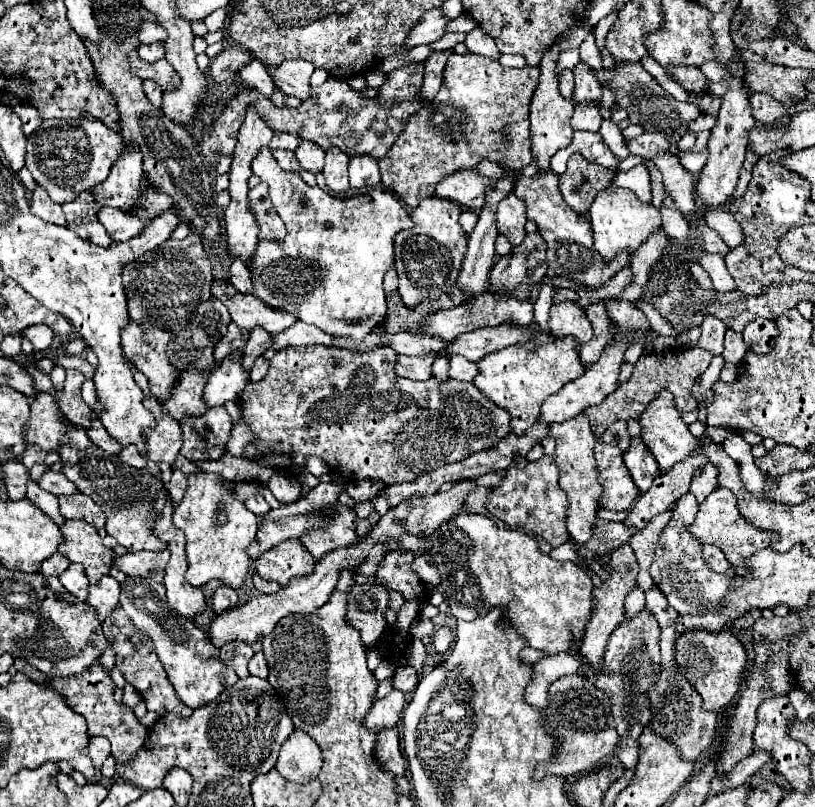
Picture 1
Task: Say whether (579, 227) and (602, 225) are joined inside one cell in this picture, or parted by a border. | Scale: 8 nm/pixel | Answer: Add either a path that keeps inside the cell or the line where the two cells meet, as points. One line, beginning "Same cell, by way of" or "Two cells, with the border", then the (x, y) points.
Two cells, with the border (588, 216), (591, 231), (593, 231), (595, 251), (598, 251), (604, 260), (612, 261), (623, 251), (630, 251), (632, 254)

